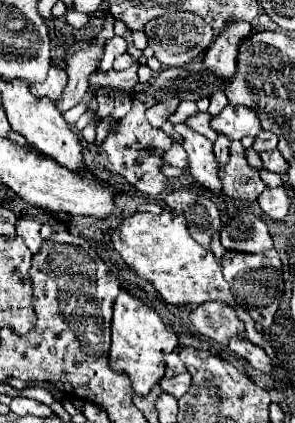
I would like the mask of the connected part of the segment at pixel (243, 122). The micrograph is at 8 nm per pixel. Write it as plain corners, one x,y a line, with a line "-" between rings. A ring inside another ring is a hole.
227,104
217,116
211,118
211,128
217,134
225,134
229,140
241,140
245,136
257,136
261,132
259,118
245,106

